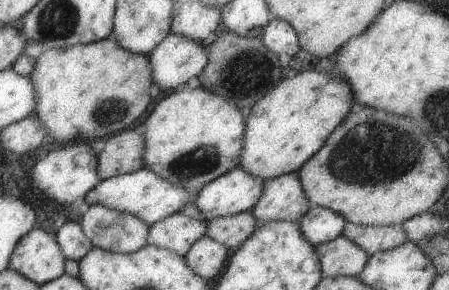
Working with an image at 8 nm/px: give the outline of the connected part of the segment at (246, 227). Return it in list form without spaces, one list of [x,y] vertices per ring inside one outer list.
[[[244,211],[227,217],[210,219],[207,234],[228,248],[238,248],[258,228],[253,212]]]

